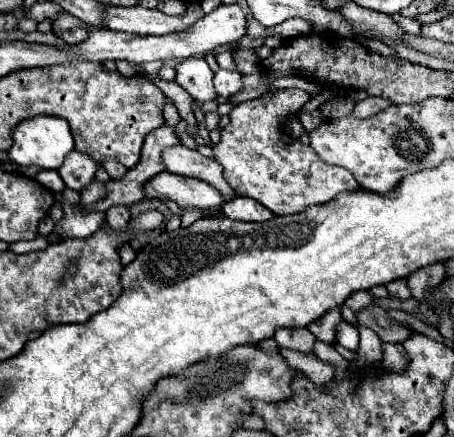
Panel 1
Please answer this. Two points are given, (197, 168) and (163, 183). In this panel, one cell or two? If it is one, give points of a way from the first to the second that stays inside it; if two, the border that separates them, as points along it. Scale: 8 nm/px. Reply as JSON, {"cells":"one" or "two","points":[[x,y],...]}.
{"cells":"two","points":[[165,171],[171,174],[178,174],[179,176],[207,181],[215,186],[215,188],[220,189],[225,195],[226,201]]}

